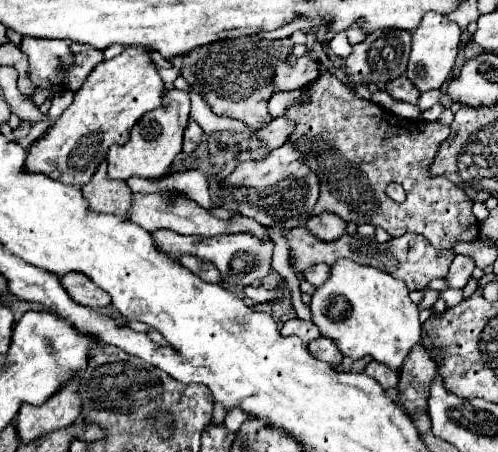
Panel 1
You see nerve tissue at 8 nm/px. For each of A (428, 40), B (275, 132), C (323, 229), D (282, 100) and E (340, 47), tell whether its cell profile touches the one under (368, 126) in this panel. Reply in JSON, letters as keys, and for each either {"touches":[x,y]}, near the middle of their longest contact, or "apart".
{"A":"apart","B":{"touches":[294,127]},"C":{"touches":[333,213]},"D":{"touches":[298,103]},"E":"apart"}

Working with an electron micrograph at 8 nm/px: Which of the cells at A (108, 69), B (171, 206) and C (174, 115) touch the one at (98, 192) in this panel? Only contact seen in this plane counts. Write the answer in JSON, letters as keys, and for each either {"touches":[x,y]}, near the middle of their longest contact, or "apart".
{"A":{"touches":[94,171]},"B":{"touches":[130,205]},"C":{"touches":[108,175]}}

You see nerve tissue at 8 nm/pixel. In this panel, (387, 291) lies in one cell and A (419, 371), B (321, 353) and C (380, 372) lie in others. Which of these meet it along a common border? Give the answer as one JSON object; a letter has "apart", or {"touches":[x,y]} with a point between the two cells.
{"A":{"touches":[408,353]},"B":{"touches":[334,342]},"C":{"touches":[386,364]}}

